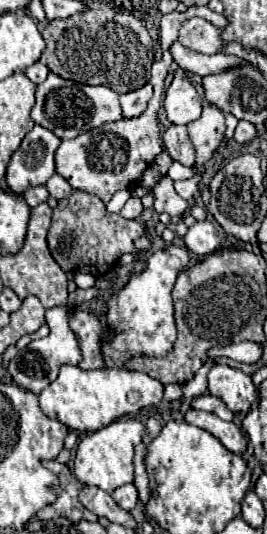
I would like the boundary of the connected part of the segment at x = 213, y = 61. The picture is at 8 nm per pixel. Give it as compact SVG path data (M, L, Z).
M174 42L170 46L170 54L182 70L190 70L200 76L206 76L208 72L220 72L220 68L228 68L228 64L242 64L244 62L238 56L224 56L224 54L206 56L206 54L188 50L186 46L182 46L178 42Z

